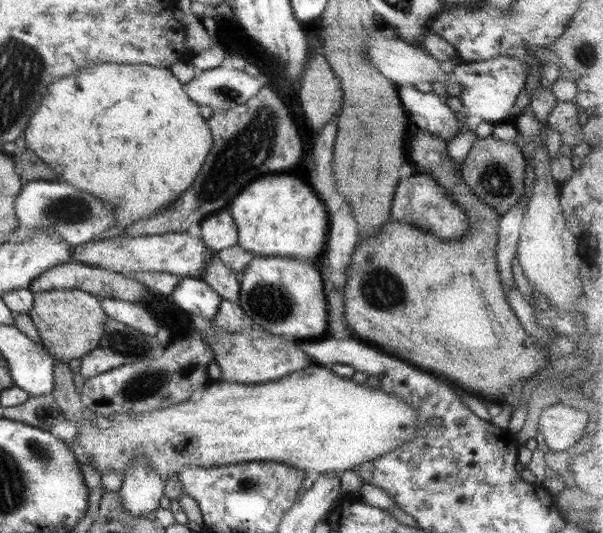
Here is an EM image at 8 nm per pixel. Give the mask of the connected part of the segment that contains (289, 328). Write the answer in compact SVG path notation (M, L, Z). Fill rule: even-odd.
M257 256L240 274L239 306L260 329L273 335L291 335L295 339L326 336L327 301L319 263L280 256Z

